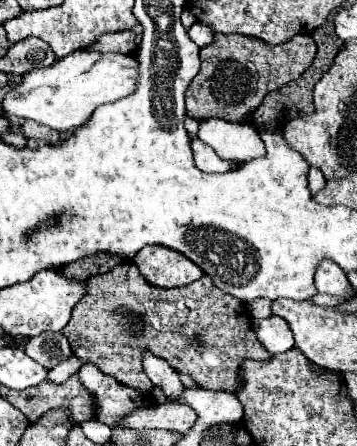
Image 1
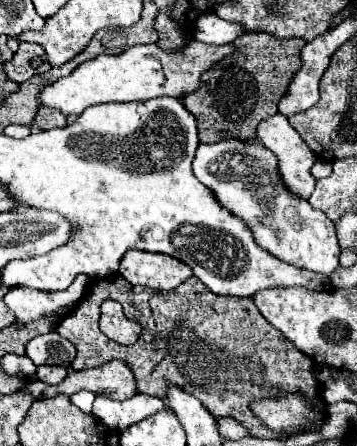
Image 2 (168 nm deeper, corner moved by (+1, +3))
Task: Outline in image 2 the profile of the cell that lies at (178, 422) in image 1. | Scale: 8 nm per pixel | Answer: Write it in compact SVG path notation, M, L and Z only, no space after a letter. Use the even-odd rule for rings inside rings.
M137 394L123 402L97 396L93 402L93 414L99 420L103 420L109 428L115 428L115 430L125 430L131 424L141 422L145 416L151 416L161 408L163 408L161 398L153 398L145 394Z

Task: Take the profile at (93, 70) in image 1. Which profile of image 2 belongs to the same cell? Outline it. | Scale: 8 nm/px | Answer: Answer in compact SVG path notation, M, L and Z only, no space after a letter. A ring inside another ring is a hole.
M191 40L179 52L161 50L157 44L137 44L117 56L97 56L95 60L77 66L73 74L47 86L39 96L39 104L57 108L65 112L65 116L79 116L85 108L105 102L145 102L159 96L181 98L183 94L197 92L203 72L219 64L235 50L237 48L233 44L213 46L199 40Z

